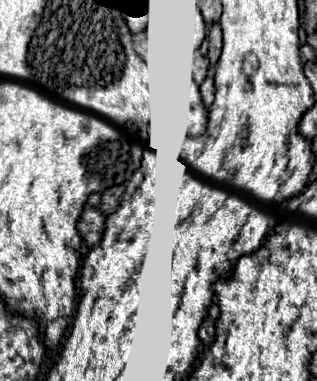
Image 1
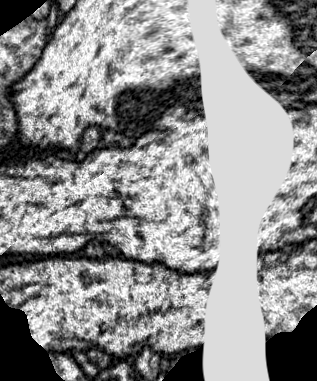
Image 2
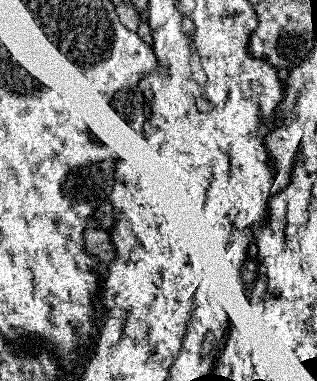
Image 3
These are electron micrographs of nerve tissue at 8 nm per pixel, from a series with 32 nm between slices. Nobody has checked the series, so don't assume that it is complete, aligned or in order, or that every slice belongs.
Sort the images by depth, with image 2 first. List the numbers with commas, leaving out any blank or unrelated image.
2, 3, 1

